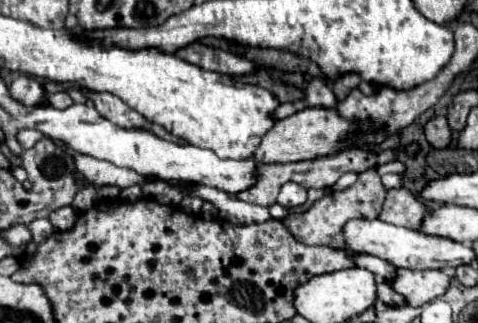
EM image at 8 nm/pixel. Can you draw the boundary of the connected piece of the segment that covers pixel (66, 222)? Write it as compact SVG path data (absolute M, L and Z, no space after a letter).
M60 207L48 219L56 231L70 231L76 223L76 213L72 211L72 207Z

